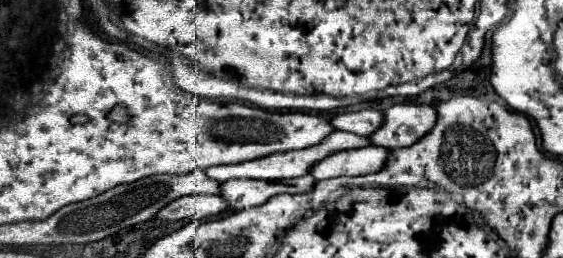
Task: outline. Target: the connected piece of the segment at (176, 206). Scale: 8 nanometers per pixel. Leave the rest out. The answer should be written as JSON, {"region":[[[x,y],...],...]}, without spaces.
{"region":[[[187,195],[169,203],[157,217],[167,221],[179,219],[203,219],[223,213],[229,203],[221,195]]]}

